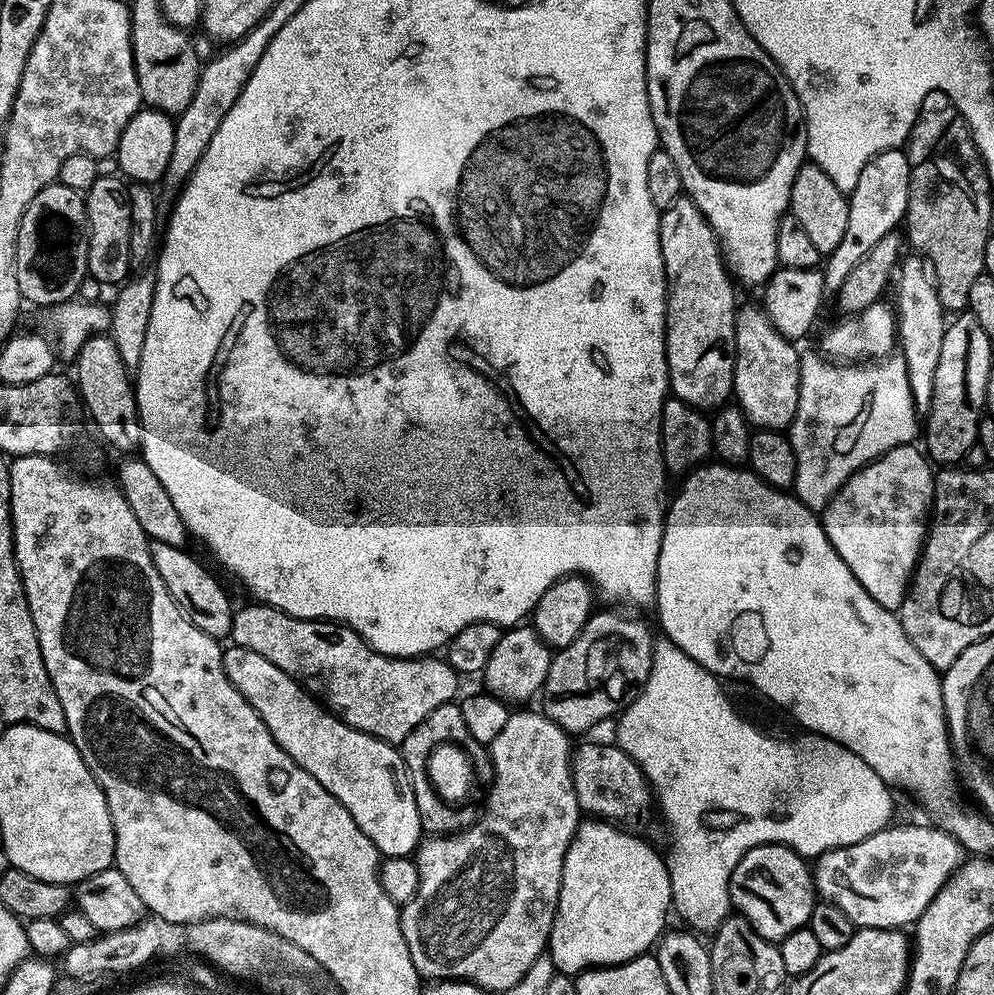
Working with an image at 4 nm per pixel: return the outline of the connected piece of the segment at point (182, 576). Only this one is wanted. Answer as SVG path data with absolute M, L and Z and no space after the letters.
M157 540L149 543L150 558L154 562L154 570L158 570L158 578L166 586L168 593L174 598L174 602L184 612L184 615L202 630L202 634L210 634L215 640L223 641L232 635L232 613L234 603L228 597L228 592L208 573L204 564L199 564L188 553L187 547L169 546L167 542Z

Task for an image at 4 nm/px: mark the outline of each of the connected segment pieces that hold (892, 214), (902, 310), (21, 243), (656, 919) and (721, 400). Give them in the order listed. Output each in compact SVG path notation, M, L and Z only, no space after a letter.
M891 148L880 152L858 174L858 186L848 196L848 221L846 222L846 238L842 238L842 246L834 250L830 257L831 263L837 264L841 270L847 269L853 262L863 258L872 246L887 232L897 231L896 223L903 221L908 215L908 187L910 186L910 174L912 165L908 163L905 153L900 148Z
M919 254L911 255L905 255L899 261L898 275L894 280L894 313L898 321L898 352L906 362L914 406L917 413L927 414L934 398L934 373L938 370L938 358L942 354L946 310L938 298L937 284L928 261Z
M53 182L34 194L34 202L30 202L27 219L32 220L32 232L28 226L21 227L18 238L18 290L25 301L41 304L44 310L53 304L64 304L73 299L83 286L88 274L88 206L85 197L78 190L70 190L70 186Z
M599 818L585 819L576 827L576 833L566 850L566 858L562 866L562 882L558 894L556 917L552 923L552 932L548 936L546 949L547 955L552 958L552 967L559 975L575 977L590 968L603 968L609 964L624 964L627 960L634 959L635 956L645 955L665 935L666 927L664 928L664 923L667 922L668 912L670 916L670 909L672 908L672 879L668 873L668 865L661 853L659 856L642 837L636 835L640 834L633 834L623 827Z
M681 198L660 214L660 249L664 259L664 279L668 286L668 311L664 330L664 349L668 359L668 387L677 400L701 410L719 409L733 395L732 379L736 369L736 292L720 244L708 219L690 198Z

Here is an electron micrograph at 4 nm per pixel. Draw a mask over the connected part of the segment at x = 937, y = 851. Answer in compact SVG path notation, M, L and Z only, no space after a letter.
M900 824L878 830L870 838L862 838L862 842L844 844L829 852L815 857L814 883L819 899L826 904L838 906L846 918L862 928L899 928L907 929L930 906L930 902L942 890L942 886L960 869L966 859L963 844L939 826L931 828L928 824Z

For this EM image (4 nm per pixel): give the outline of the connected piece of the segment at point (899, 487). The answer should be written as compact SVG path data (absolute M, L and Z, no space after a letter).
M903 444L871 460L838 489L822 513L824 532L834 550L838 550L842 562L850 566L854 578L862 582L866 594L883 608L898 610L902 606L926 539L925 516L934 500L934 468L929 457L921 449L920 452L912 444Z

